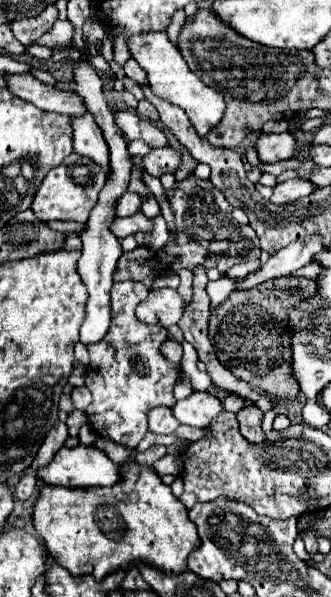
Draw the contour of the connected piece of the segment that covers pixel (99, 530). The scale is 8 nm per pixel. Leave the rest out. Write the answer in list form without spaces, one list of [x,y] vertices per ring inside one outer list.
[[[127,462],[121,466],[121,482],[117,486],[43,486],[37,502],[33,504],[33,526],[45,540],[45,546],[57,564],[67,568],[73,576],[91,574],[95,576],[95,580],[101,580],[103,576],[127,568],[135,562],[151,564],[165,574],[181,574],[187,570],[185,558],[199,546],[197,528],[193,526],[193,522],[189,522],[183,502],[171,494],[171,488],[161,482],[151,466],[137,466],[137,462]]]

